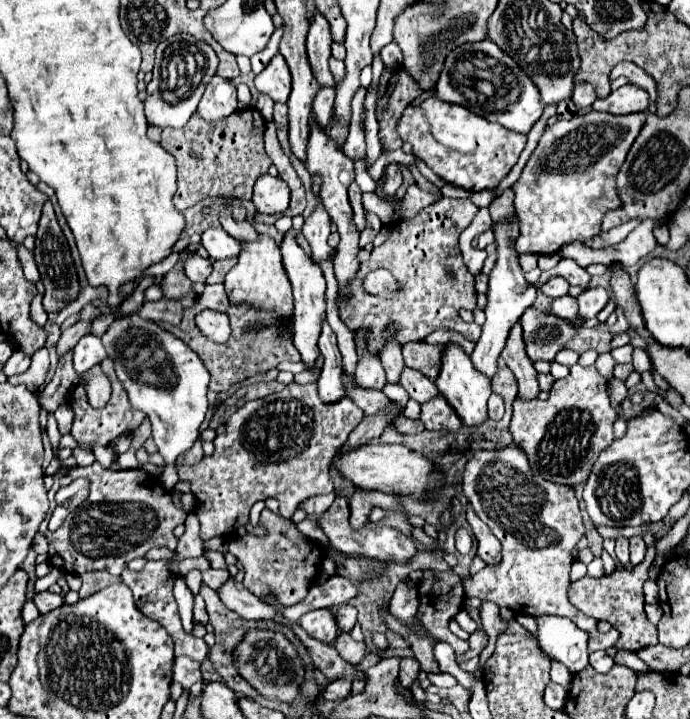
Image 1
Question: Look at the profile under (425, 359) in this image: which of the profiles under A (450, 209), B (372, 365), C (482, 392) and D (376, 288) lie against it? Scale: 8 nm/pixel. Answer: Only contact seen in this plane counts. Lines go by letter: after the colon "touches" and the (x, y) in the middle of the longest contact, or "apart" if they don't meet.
A: touches (412, 341)
B: apart
C: touches (440, 363)
D: apart

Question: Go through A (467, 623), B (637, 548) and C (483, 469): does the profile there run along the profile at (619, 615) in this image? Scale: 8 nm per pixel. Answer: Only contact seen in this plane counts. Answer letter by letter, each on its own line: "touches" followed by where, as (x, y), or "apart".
A: apart
B: touches (643, 558)
C: touches (576, 606)

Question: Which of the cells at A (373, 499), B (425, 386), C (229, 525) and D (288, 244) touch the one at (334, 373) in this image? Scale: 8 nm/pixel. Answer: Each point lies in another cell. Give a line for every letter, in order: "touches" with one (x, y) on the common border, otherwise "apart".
A: apart
B: apart
C: touches (322, 399)
D: touches (318, 337)

